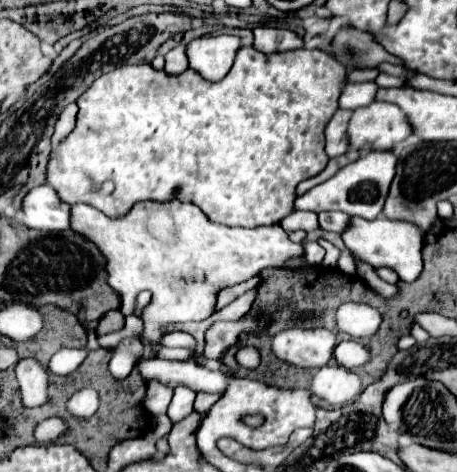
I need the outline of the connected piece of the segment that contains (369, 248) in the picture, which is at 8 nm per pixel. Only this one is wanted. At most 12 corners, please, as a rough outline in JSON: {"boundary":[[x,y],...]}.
{"boundary":[[351,217],[351,255],[391,267],[401,281],[423,269],[423,233],[411,223]]}

